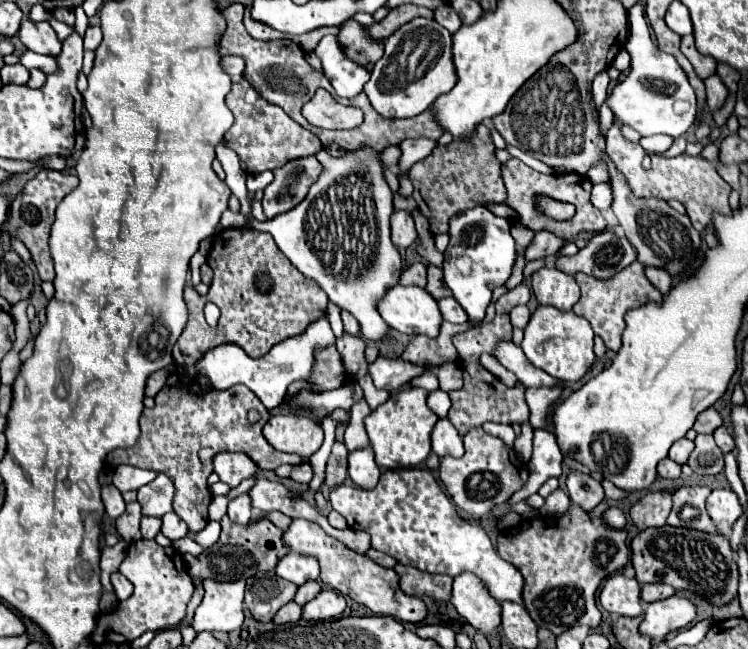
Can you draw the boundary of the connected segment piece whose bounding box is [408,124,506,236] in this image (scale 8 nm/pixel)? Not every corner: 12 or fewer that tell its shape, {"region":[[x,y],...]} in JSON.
{"region":[[488,126],[436,146],[410,172],[430,232],[502,204],[502,164]]}

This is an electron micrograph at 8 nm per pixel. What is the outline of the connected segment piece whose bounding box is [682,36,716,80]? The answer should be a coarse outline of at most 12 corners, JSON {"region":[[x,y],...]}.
{"region":[[694,36],[682,38],[682,54],[706,80],[716,72],[716,60],[702,56]]}

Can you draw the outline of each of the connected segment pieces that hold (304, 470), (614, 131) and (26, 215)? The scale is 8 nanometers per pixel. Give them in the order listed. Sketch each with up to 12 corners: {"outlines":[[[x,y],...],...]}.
{"outlines":[[[302,462],[290,478],[308,484],[314,478],[312,464]],[[616,124],[606,154],[634,196],[680,200],[698,232],[732,214],[730,184],[700,156],[652,154]],[[40,170],[2,224],[26,244],[42,280],[54,280],[48,250],[60,200],[78,178]]]}

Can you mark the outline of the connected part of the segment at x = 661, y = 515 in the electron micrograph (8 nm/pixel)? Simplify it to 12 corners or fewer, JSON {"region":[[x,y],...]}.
{"region":[[650,494],[658,504],[638,502],[630,518],[638,530],[660,528],[672,508],[670,496]]}

